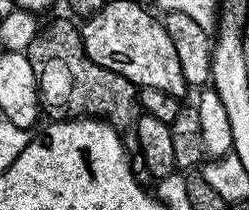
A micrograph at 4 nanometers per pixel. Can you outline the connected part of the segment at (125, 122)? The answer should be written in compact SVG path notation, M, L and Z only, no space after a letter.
M61 17L50 25L42 24L35 39L31 39L27 50L31 67L37 76L37 92L41 94L41 108L50 113L53 121L67 121L92 117L106 121L117 132L125 152L139 154L137 124L142 115L141 98L138 86L107 67L99 67L85 54L81 30L72 25L67 18Z

